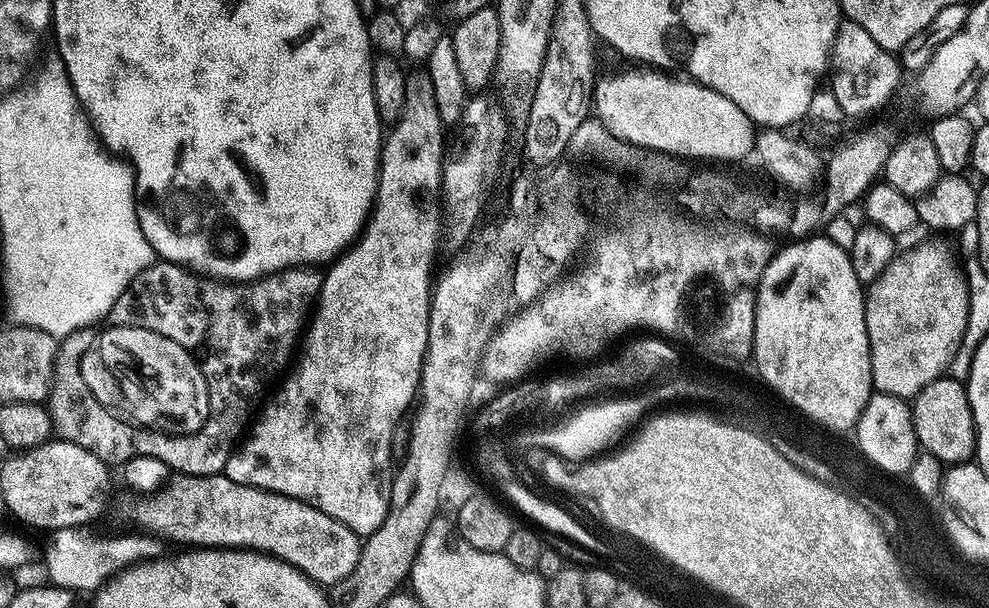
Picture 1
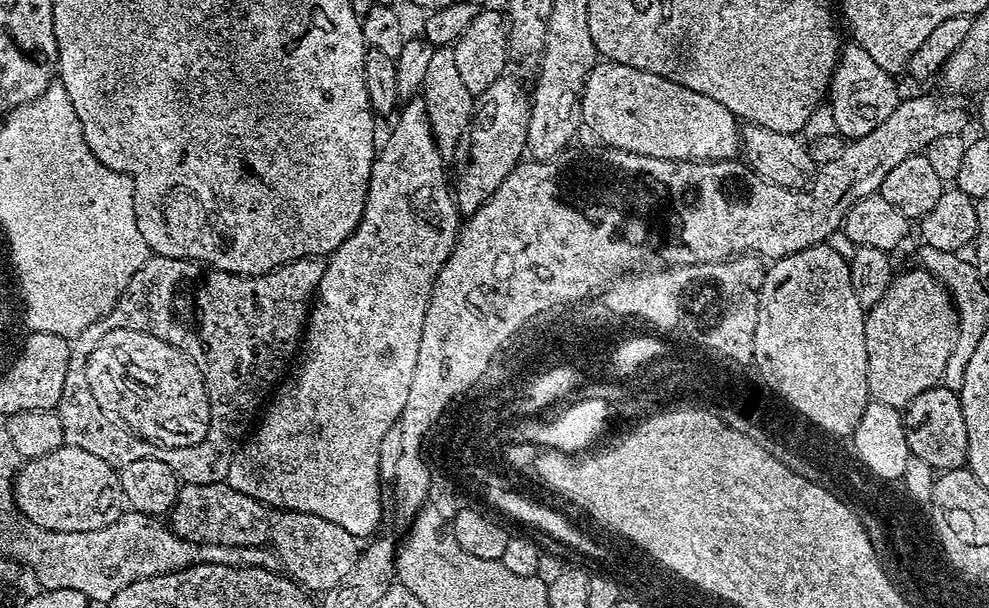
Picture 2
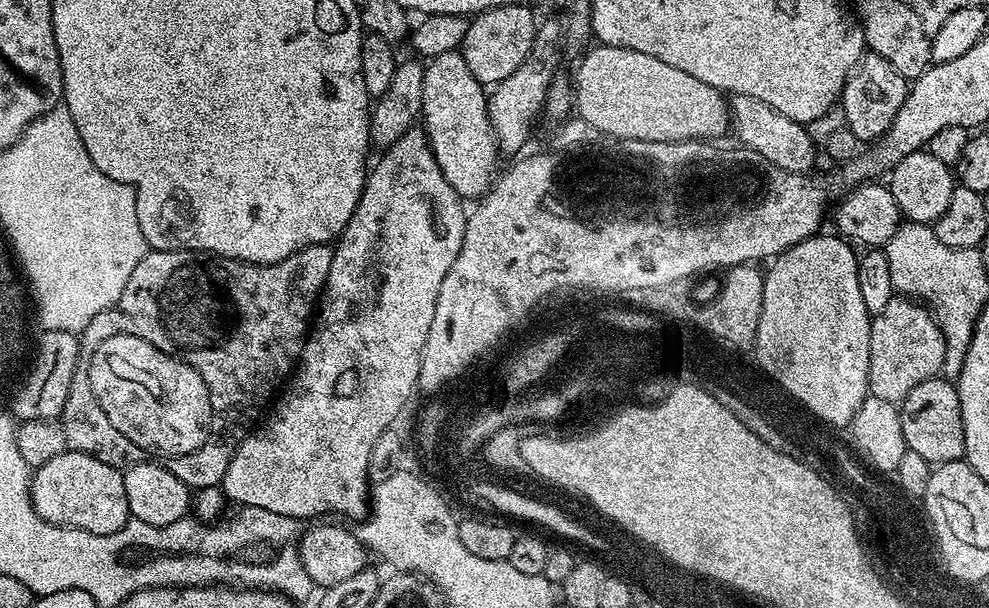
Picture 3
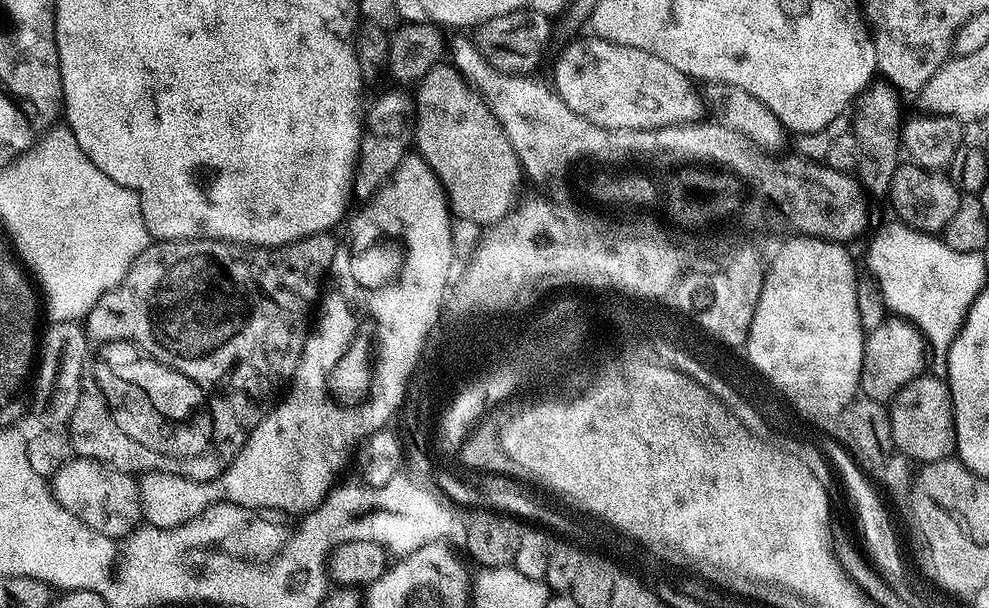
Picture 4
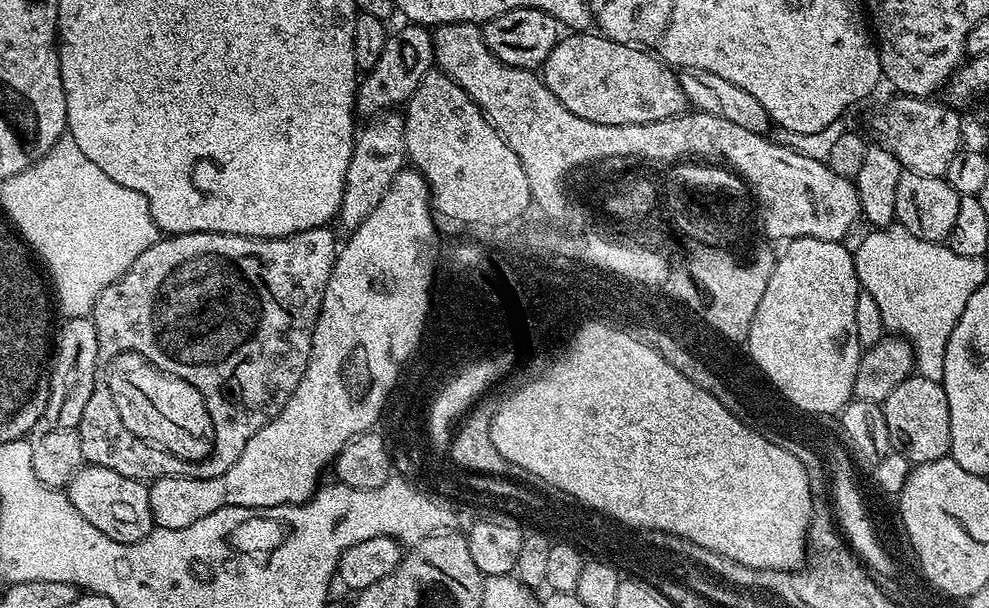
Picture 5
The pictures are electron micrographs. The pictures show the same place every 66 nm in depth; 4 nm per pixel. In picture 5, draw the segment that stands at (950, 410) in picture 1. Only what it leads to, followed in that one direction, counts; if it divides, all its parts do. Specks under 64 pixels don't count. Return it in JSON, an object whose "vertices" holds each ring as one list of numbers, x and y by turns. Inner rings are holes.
{"vertices":[[919,374,910,375,890,390,882,407,892,451,902,453,909,465,943,460,951,453,950,402,946,402,946,390,941,381]]}

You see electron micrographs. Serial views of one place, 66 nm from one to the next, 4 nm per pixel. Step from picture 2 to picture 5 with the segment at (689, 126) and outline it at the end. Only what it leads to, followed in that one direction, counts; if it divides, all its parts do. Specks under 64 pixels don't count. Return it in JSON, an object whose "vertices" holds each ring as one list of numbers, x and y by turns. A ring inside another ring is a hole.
{"vertices":[[591,31,565,35,542,65,545,86,566,110,599,124,645,124,685,111,679,75,663,60,643,47,592,35]]}

